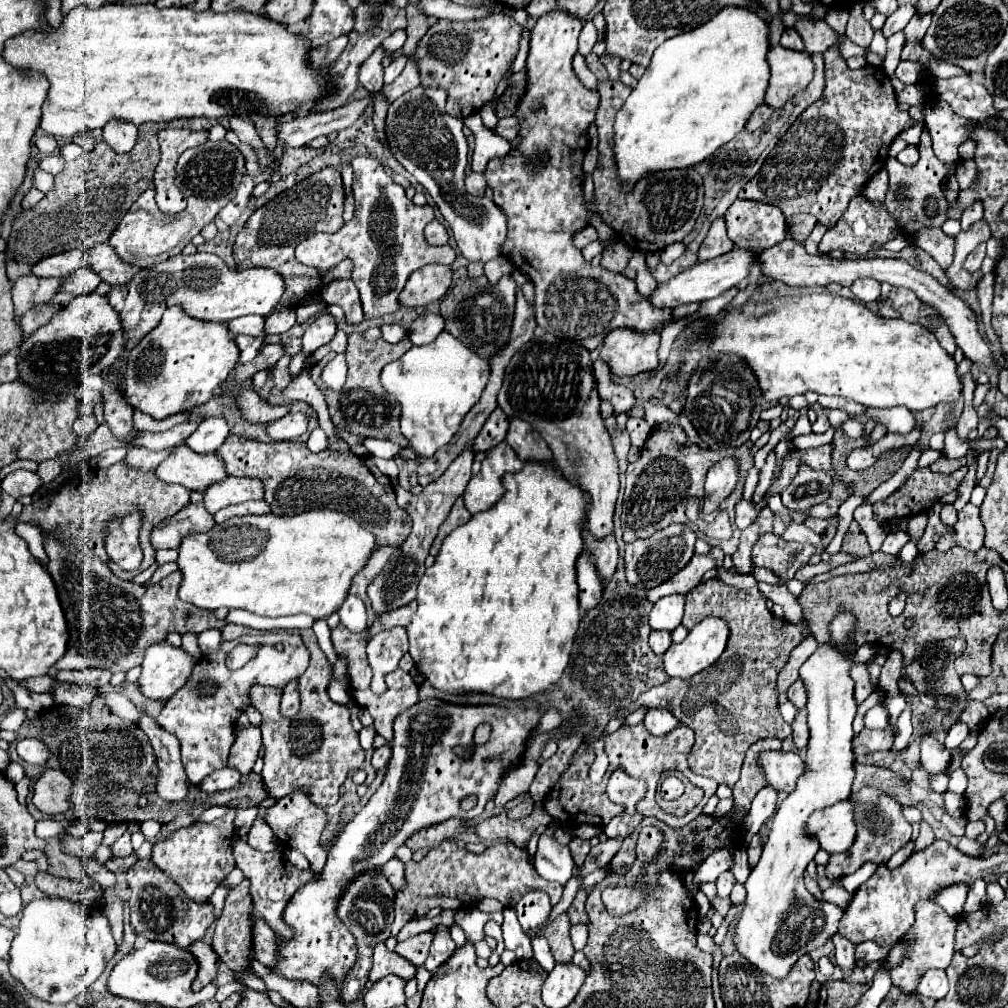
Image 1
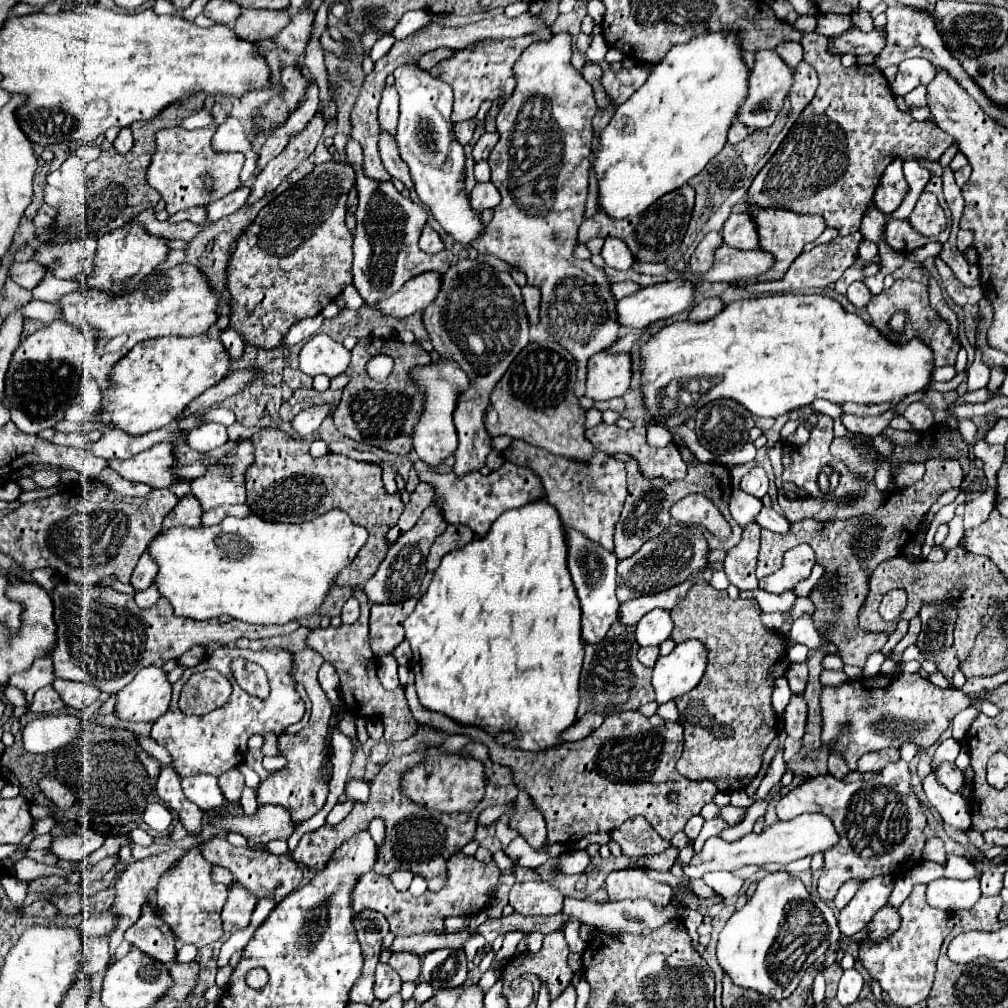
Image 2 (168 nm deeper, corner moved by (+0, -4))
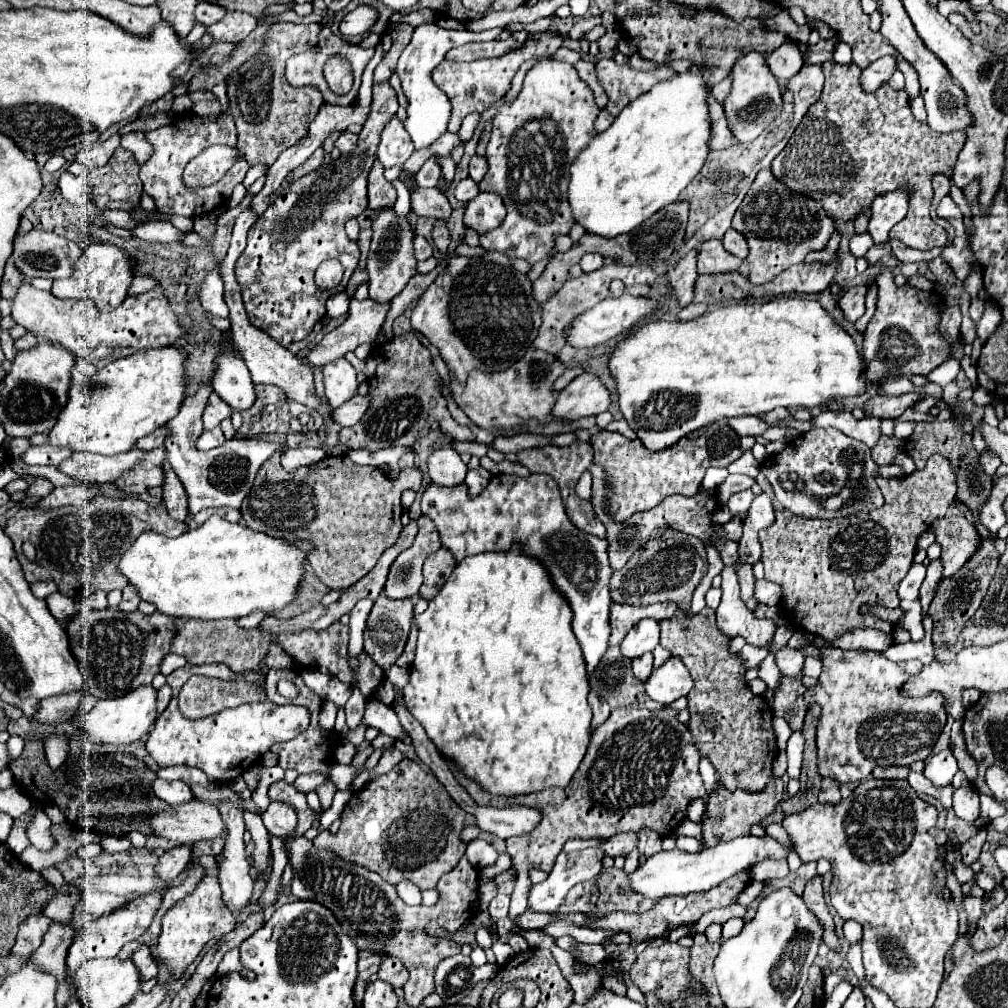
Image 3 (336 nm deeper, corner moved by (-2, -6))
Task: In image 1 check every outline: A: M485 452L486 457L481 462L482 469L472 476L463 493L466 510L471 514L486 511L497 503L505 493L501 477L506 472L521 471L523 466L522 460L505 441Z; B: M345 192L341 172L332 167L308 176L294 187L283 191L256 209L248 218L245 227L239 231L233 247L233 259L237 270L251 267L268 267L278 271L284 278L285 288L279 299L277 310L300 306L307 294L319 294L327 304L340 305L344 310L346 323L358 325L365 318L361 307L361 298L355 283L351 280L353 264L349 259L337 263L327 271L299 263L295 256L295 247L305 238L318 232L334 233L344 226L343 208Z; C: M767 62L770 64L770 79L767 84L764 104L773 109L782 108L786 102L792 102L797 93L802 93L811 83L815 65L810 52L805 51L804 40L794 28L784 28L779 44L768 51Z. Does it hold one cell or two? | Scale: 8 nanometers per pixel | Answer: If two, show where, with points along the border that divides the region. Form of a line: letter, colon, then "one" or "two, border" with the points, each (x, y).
A: one
B: two, border (350, 278), (338, 278), (328, 282), (321, 289), (320, 294)
C: two, border (779, 44), (793, 50), (804, 51)

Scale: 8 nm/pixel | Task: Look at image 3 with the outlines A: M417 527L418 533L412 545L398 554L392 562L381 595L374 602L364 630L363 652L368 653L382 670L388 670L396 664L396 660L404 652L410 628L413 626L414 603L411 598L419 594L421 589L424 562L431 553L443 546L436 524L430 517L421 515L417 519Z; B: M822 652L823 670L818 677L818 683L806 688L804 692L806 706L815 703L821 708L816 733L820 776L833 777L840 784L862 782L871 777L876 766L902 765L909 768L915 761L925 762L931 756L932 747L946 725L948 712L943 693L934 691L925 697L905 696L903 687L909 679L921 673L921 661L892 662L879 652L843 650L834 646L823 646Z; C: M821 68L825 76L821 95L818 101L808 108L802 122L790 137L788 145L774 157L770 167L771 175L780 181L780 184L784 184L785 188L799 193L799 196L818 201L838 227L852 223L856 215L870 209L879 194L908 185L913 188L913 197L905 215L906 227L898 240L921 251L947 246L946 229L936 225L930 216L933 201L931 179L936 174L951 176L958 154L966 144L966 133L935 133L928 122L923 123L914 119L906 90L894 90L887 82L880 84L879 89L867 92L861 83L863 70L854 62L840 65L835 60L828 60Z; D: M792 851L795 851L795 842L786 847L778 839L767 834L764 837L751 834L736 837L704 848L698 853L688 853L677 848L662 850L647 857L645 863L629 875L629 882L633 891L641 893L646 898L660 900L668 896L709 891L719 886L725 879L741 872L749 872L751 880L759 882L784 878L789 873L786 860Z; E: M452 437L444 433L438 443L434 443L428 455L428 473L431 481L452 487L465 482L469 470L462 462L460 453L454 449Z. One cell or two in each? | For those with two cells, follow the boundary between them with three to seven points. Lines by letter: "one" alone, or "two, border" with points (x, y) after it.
A: two, border (381, 595), (384, 594), (393, 599), (410, 598)
B: one
C: one
D: two, border (785, 860), (765, 859), (755, 864), (749, 871)
E: one

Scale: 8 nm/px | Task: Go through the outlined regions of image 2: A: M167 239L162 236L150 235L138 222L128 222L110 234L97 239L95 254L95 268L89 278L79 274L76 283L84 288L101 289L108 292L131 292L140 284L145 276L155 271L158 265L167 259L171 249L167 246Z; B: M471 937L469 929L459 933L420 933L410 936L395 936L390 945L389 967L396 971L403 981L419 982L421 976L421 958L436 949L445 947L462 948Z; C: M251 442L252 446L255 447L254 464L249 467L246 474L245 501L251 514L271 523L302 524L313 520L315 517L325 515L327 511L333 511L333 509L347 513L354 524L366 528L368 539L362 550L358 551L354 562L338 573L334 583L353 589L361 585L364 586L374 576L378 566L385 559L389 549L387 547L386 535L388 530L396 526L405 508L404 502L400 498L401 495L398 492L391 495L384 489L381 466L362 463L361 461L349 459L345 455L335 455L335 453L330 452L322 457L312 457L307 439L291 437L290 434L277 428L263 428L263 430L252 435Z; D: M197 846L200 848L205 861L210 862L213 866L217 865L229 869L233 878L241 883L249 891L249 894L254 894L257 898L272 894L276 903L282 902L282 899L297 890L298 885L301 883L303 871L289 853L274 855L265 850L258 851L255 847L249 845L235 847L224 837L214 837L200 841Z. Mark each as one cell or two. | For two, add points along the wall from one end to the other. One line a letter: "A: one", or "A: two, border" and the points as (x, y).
A: one
B: two, border (392, 954), (398, 951), (406, 951), (413, 952), (421, 957)
C: one
D: one

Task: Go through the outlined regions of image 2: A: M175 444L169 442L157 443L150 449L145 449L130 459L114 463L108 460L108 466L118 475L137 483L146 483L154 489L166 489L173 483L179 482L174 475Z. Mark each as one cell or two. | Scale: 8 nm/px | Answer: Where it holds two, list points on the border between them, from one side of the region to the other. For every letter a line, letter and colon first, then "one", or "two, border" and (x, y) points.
A: one

